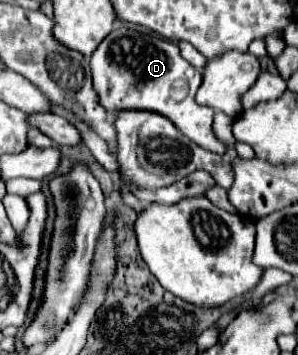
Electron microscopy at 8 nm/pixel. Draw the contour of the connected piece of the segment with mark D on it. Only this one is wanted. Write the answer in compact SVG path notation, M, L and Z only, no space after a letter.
M124 25L114 29L96 47L90 67L100 103L110 113L116 113L120 109L156 111L166 115L188 139L192 139L200 147L220 155L226 151L226 147L216 139L212 131L214 109L206 109L204 105L198 105L194 101L194 95L202 83L202 73L198 73L190 63L182 59L176 43Z

